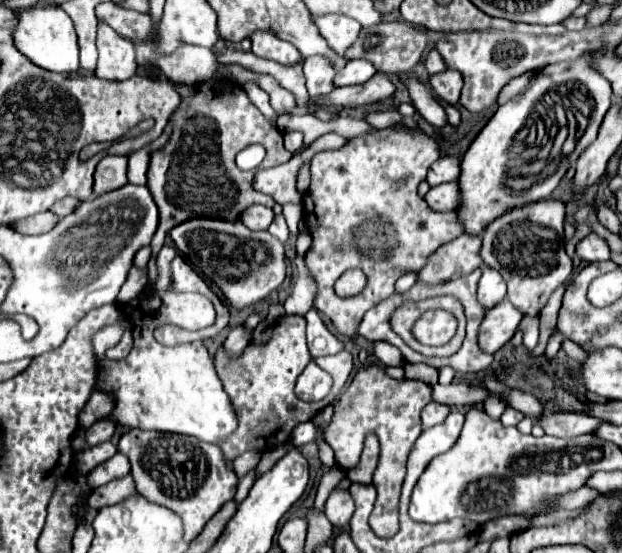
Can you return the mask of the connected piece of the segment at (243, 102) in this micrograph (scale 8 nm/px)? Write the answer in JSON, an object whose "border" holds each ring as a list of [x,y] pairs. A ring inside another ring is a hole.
{"border":[[[213,80],[213,84],[201,84],[193,98],[183,100],[183,104],[173,112],[171,120],[173,136],[163,150],[151,154],[147,172],[147,188],[151,190],[159,208],[159,228],[150,243],[153,254],[147,264],[146,291],[153,290],[153,284],[158,278],[157,252],[164,245],[165,236],[171,228],[191,218],[215,218],[237,222],[239,216],[253,204],[275,206],[275,200],[269,194],[257,192],[253,188],[253,178],[259,170],[279,166],[291,158],[291,154],[283,148],[283,136],[279,128],[271,120],[267,120],[255,104],[251,104],[243,86],[235,82],[217,84],[217,80]],[[251,144],[261,144],[267,150],[267,154],[257,168],[245,172],[235,166],[235,156]]]}

